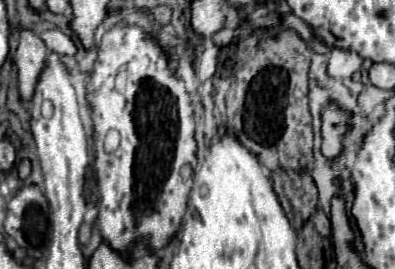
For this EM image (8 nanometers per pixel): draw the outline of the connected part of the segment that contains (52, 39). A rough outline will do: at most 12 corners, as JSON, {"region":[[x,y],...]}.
{"region":[[59,29],[41,33],[49,51],[75,55],[75,41]]}

